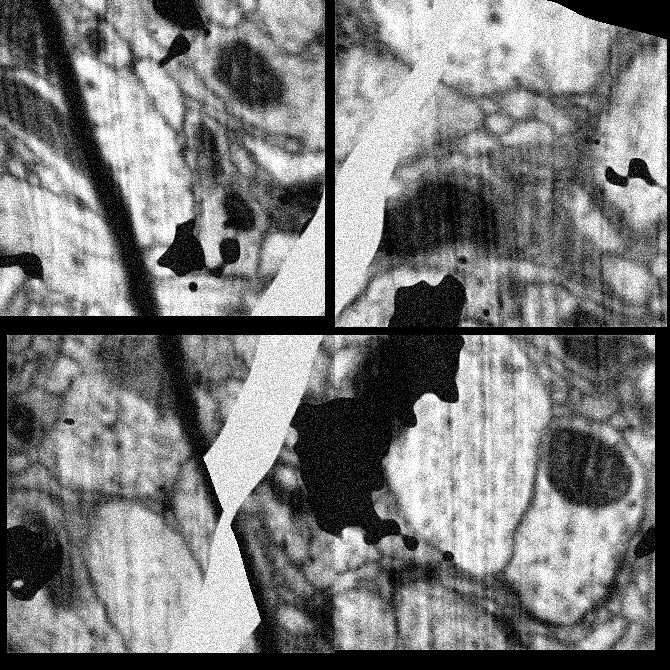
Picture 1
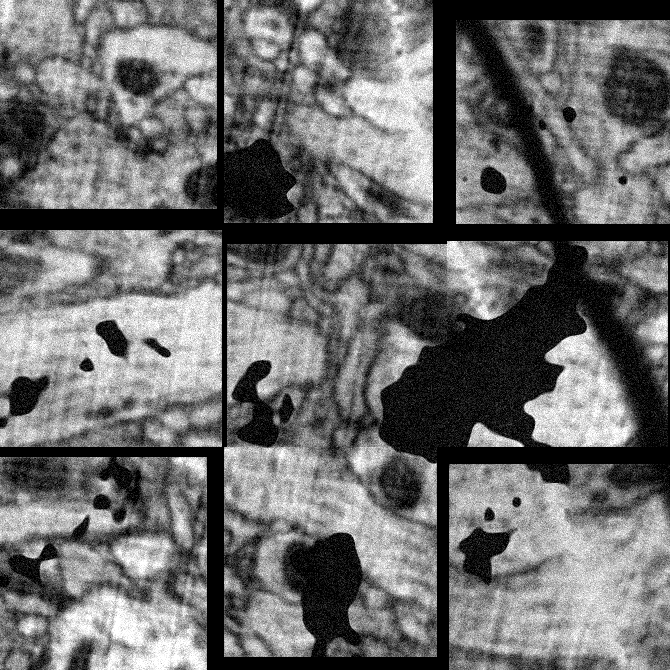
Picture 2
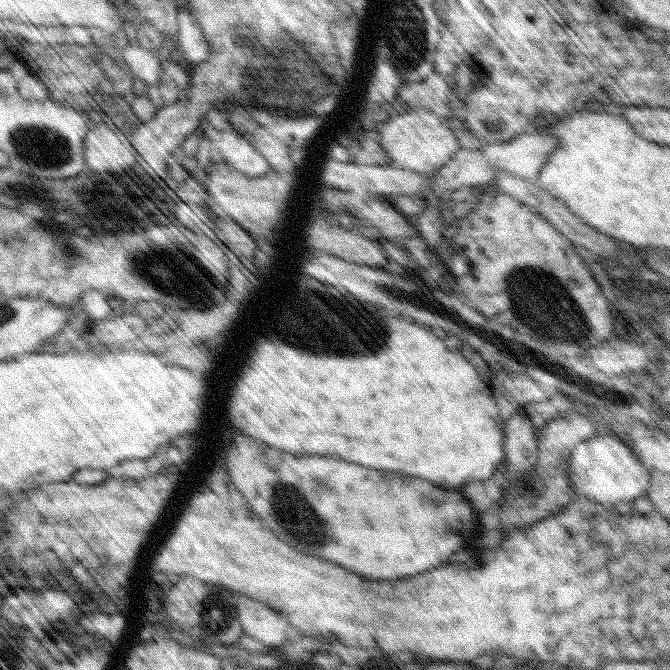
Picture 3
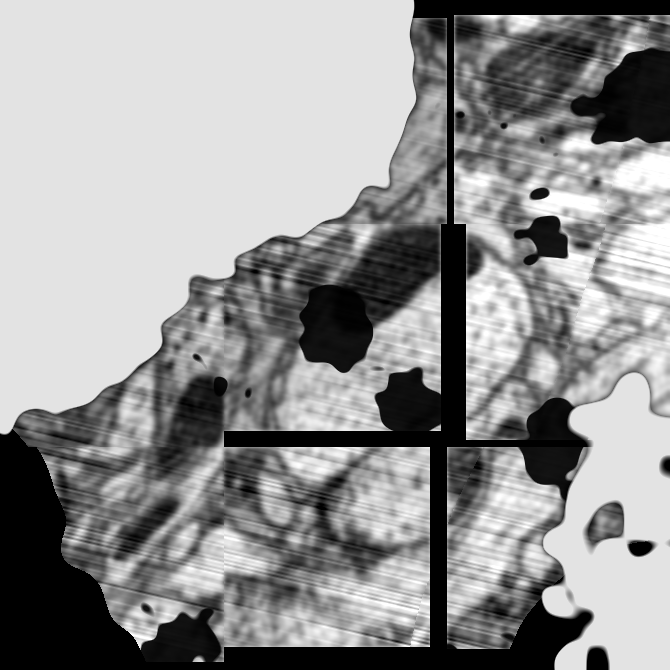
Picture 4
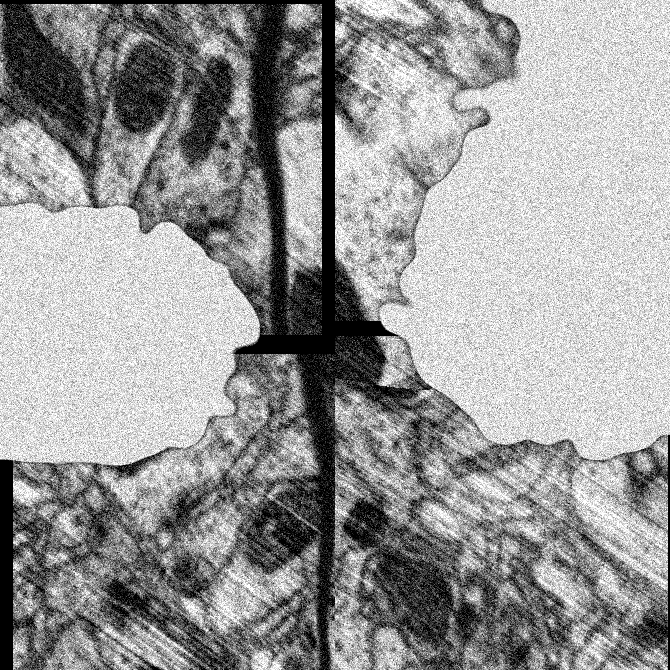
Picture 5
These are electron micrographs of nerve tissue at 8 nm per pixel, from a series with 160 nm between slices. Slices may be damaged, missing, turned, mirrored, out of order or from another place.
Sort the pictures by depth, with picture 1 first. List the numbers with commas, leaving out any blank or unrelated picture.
1, 5, 4, 3, 2

